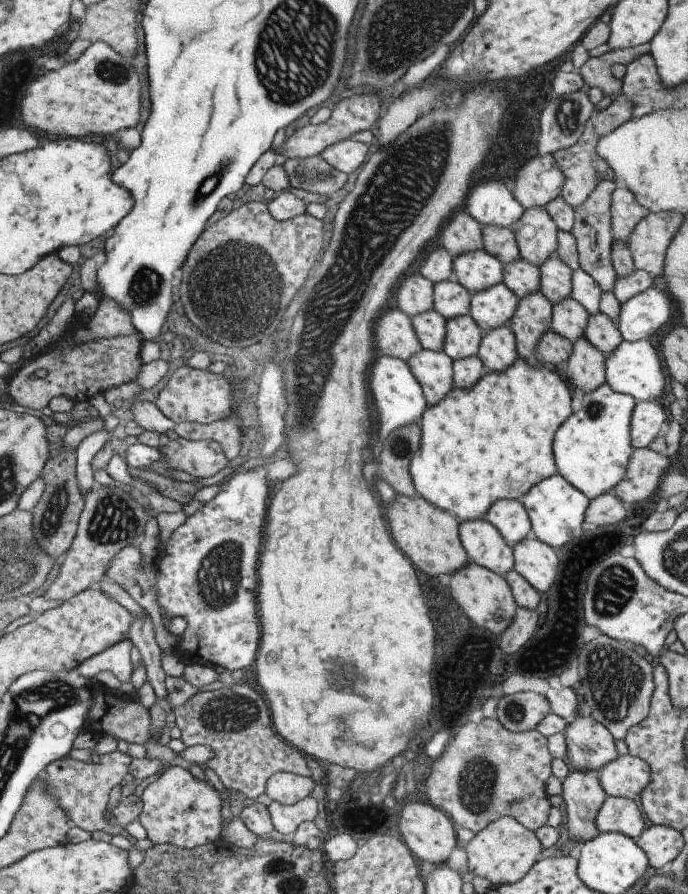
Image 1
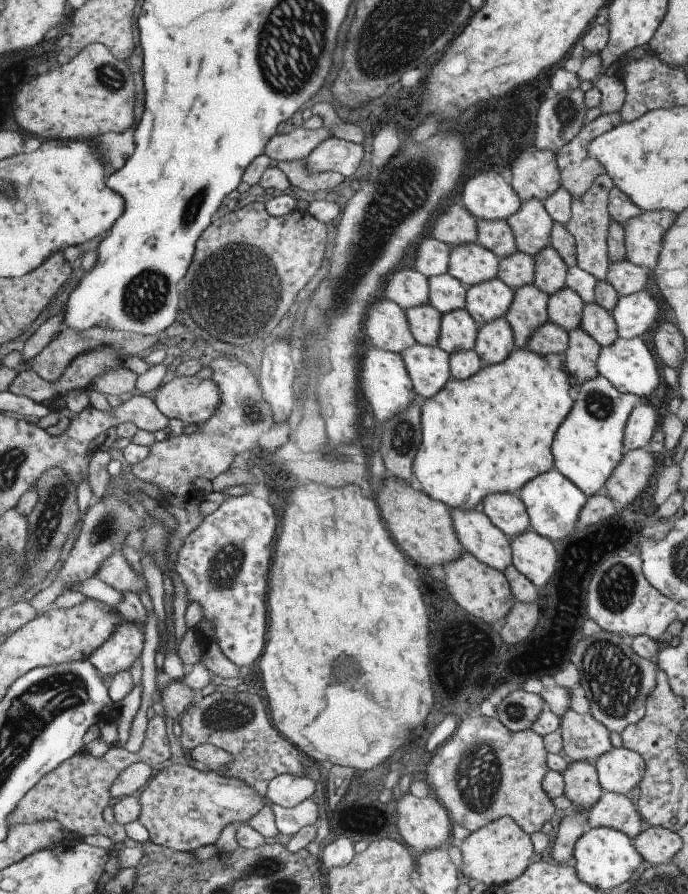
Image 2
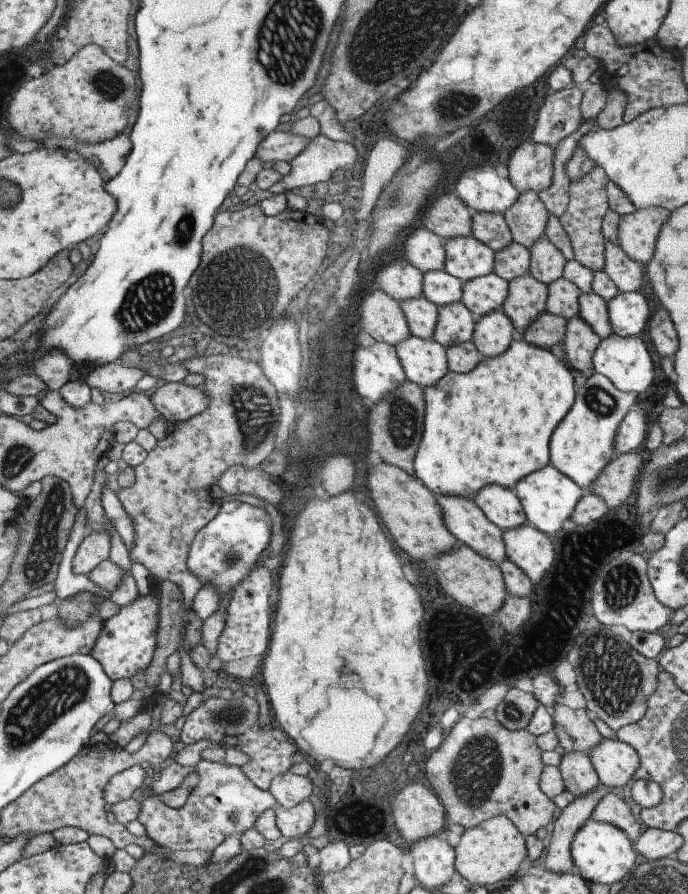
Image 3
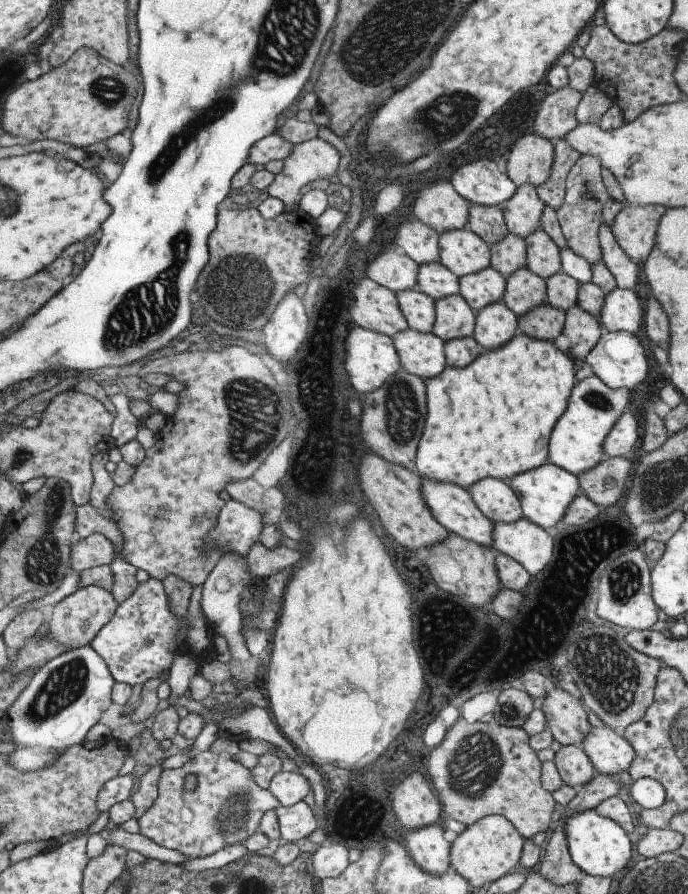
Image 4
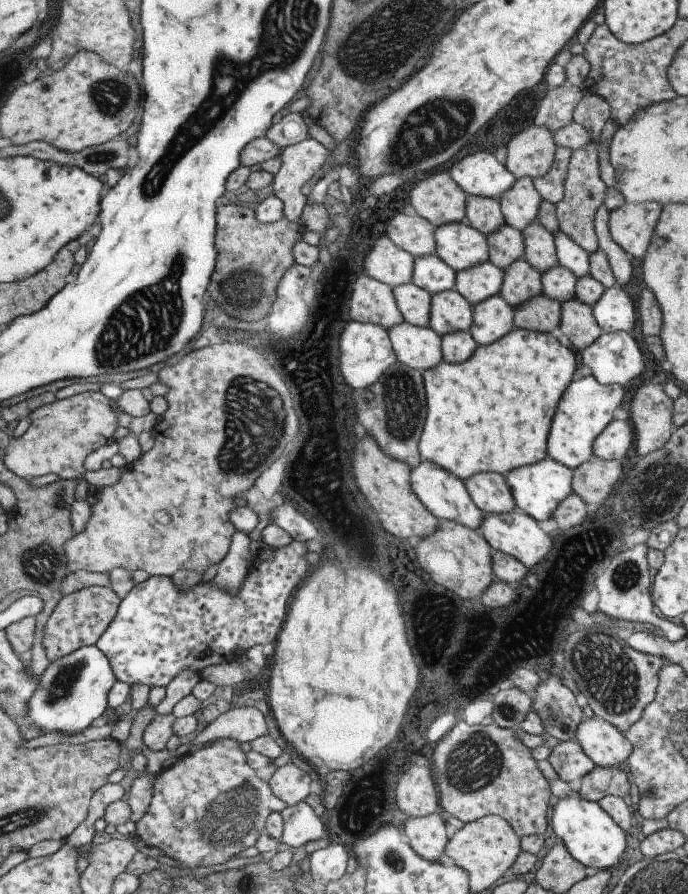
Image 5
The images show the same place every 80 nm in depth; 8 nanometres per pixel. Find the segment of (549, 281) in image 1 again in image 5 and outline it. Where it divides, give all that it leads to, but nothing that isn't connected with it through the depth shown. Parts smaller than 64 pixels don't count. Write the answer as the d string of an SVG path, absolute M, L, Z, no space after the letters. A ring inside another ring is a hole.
M537 219L529 222L529 226L525 226L521 234L524 247L522 258L529 266L535 268L539 274L543 274L557 264L554 236L545 228L541 228Z

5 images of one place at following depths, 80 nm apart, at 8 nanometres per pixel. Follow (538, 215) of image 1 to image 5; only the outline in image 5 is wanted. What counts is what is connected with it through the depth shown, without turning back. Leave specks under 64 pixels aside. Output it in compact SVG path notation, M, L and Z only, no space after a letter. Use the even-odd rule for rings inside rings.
M530 178L514 180L513 186L505 190L497 201L505 224L522 233L529 222L537 219L541 196L534 190Z

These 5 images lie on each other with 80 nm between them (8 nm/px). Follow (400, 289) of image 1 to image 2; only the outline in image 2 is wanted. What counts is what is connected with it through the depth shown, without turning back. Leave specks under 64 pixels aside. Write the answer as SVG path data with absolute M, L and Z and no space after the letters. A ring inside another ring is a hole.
M399 268L390 272L383 287L383 297L397 304L401 310L427 304L429 300L428 278L411 268Z

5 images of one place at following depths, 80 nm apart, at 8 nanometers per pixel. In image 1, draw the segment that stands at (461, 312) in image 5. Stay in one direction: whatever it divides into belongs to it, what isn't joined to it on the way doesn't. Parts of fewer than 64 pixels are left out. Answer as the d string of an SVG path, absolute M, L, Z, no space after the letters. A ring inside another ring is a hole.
M468 315L447 319L442 352L452 362L476 356L481 338L482 333Z

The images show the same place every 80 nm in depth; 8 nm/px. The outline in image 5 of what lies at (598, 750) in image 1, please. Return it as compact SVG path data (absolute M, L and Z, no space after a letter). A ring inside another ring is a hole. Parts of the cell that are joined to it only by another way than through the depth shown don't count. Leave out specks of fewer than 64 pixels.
M547 676L545 680L537 684L534 691L535 698L533 698L530 709L537 714L545 733L559 742L573 741L575 730L584 717L582 710L575 703L575 696L561 684L557 676Z

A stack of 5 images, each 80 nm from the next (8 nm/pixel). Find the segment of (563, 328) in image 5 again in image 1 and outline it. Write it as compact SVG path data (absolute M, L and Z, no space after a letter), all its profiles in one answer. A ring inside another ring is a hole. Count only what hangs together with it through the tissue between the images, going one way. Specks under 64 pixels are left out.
M584 337L573 342L566 363L563 369L567 382L583 394L589 394L597 390L597 386L605 384L605 357Z

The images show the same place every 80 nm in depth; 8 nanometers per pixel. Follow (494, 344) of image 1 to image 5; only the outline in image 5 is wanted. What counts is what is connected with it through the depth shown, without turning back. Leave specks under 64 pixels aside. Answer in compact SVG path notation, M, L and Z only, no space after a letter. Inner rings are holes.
M499 294L475 304L472 306L472 322L468 334L479 346L487 346L499 340L514 327L512 310Z

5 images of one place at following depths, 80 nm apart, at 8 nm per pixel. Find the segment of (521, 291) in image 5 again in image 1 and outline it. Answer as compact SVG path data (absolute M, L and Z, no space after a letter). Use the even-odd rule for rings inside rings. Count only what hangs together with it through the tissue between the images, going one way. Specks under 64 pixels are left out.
M539 292L527 294L517 302L507 326L513 332L518 358L528 361L545 332L551 330L552 306Z

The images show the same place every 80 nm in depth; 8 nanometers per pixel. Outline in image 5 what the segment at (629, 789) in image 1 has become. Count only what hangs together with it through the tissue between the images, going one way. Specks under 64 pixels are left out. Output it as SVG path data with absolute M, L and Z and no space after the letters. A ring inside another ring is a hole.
M595 716L583 717L575 730L574 741L599 768L619 766L620 762L629 758L632 750L623 733Z

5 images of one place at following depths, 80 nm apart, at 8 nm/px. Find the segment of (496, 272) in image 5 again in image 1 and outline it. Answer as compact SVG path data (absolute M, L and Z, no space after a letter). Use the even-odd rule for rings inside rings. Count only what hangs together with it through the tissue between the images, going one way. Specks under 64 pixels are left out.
M503 283L470 294L468 316L482 334L505 326L515 314L518 298Z

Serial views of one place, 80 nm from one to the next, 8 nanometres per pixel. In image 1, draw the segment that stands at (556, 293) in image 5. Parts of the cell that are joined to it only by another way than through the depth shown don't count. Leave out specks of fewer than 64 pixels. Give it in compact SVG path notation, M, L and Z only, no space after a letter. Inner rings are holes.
M570 297L559 300L552 305L551 331L573 344L577 338L584 337L587 318L589 316L579 302Z

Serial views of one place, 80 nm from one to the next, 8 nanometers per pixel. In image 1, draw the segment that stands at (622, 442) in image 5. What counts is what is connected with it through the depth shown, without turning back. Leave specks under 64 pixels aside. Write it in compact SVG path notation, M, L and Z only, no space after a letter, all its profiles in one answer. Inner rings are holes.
M637 401L631 412L629 436L633 449L644 448L663 434L667 417L663 408L652 401Z

